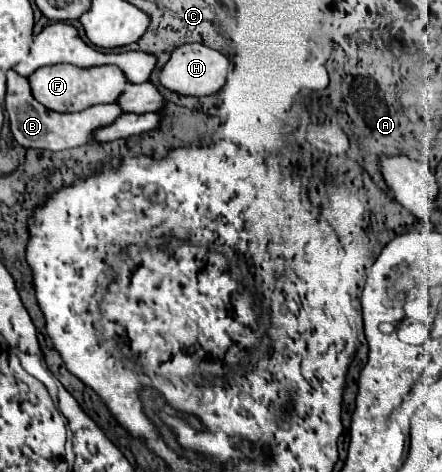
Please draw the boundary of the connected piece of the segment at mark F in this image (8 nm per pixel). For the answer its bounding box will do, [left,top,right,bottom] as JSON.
[27,65,129,113]

